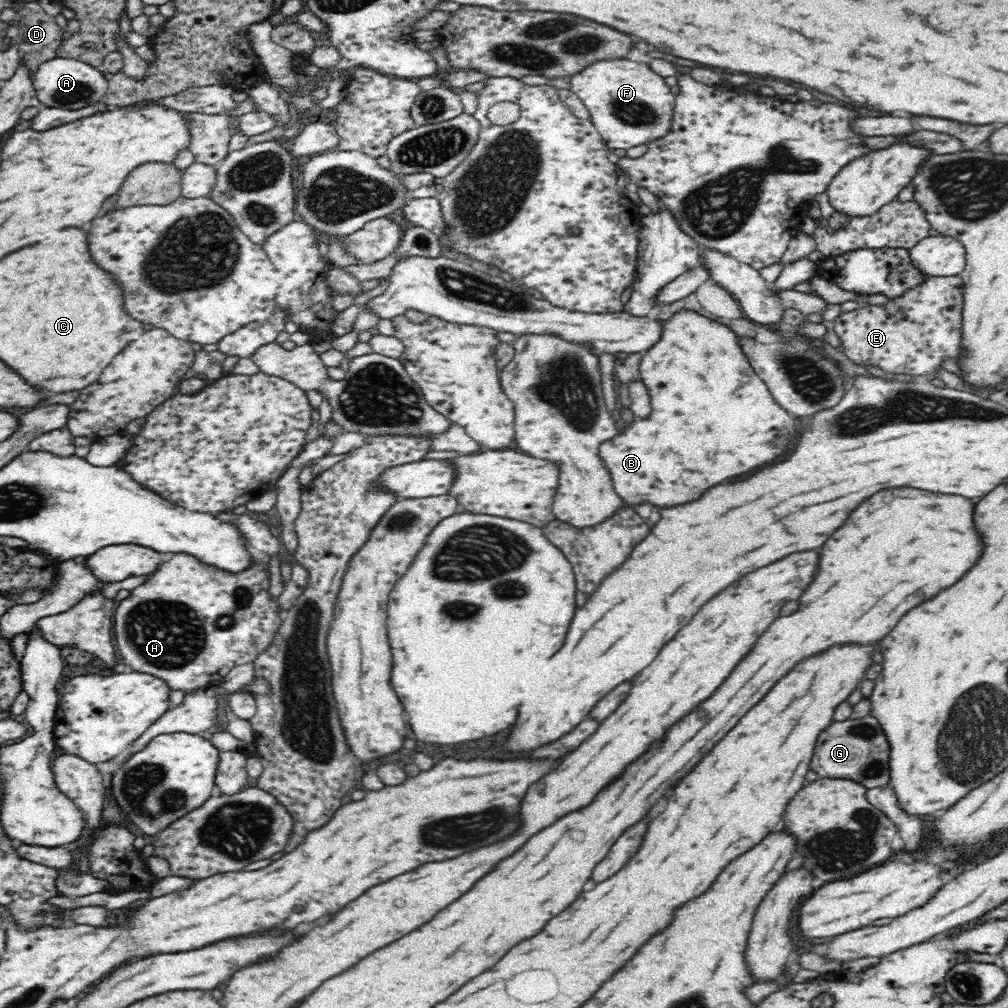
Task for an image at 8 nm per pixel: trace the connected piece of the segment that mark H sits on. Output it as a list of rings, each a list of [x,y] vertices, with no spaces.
[[[172,553],[170,560],[162,562],[148,579],[134,587],[128,598],[118,602],[114,613],[114,644],[130,666],[128,669],[158,676],[172,691],[183,690],[187,694],[198,688],[219,685],[235,666],[253,663],[262,651],[268,650],[283,623],[284,610],[281,610],[279,597],[272,597],[268,591],[268,566],[252,556],[250,559],[248,568],[226,572],[202,566],[205,562],[191,554]]]

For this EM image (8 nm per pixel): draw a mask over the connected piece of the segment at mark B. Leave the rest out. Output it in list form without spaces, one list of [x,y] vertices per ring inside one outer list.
[[[682,308],[676,314],[672,314],[664,325],[662,325],[662,334],[658,338],[658,342],[654,342],[652,348],[646,350],[646,354],[641,358],[639,367],[641,380],[648,387],[651,398],[651,413],[648,418],[642,419],[635,417],[633,423],[629,427],[625,427],[622,434],[616,435],[614,438],[603,442],[599,448],[599,455],[605,462],[607,470],[610,471],[614,490],[622,497],[624,503],[630,506],[640,505],[648,502],[656,507],[676,506],[676,504],[684,504],[690,500],[696,500],[702,496],[704,490],[720,484],[720,482],[728,482],[734,480],[738,476],[744,476],[760,466],[772,464],[776,460],[780,460],[780,456],[786,456],[790,448],[794,448],[794,444],[788,444],[794,438],[794,428],[796,428],[796,418],[792,418],[786,410],[782,410],[774,398],[768,392],[767,384],[764,384],[758,374],[754,374],[754,370],[750,370],[752,366],[748,357],[744,354],[739,343],[739,336],[725,324],[706,318],[693,310]]]

